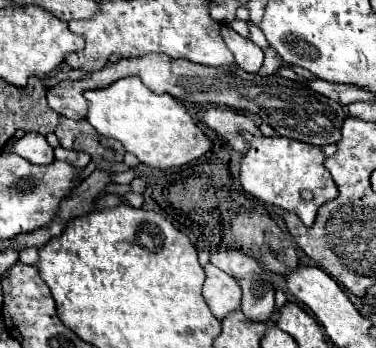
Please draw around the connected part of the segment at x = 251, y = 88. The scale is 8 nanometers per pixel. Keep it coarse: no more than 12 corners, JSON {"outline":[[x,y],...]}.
{"outline":[[164,53],[48,91],[84,119],[84,91],[140,77],[154,93],[256,113],[278,135],[340,141],[346,111],[308,85]]}

